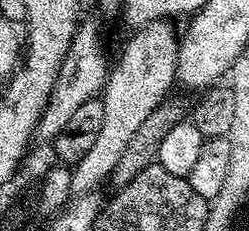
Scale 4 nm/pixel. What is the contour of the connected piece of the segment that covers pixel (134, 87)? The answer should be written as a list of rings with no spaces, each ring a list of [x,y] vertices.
[[[169,21],[150,22],[139,26],[126,42],[118,63],[114,62],[106,78],[106,85],[100,93],[104,104],[104,124],[96,135],[90,151],[84,160],[73,163],[72,191],[75,195],[93,191],[100,182],[105,183],[110,177],[112,168],[120,156],[124,156],[124,147],[130,137],[140,129],[140,124],[152,111],[167,101],[170,85],[175,85],[178,77],[178,43],[179,35],[174,34]]]

